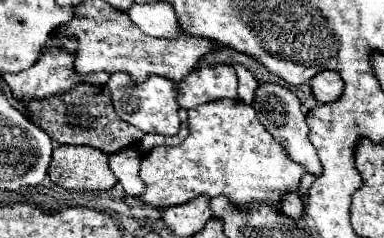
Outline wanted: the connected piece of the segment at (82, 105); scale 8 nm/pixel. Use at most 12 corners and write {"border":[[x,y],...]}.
{"border":[[106,85],[24,103],[60,145],[110,155],[144,131],[116,115]]}

